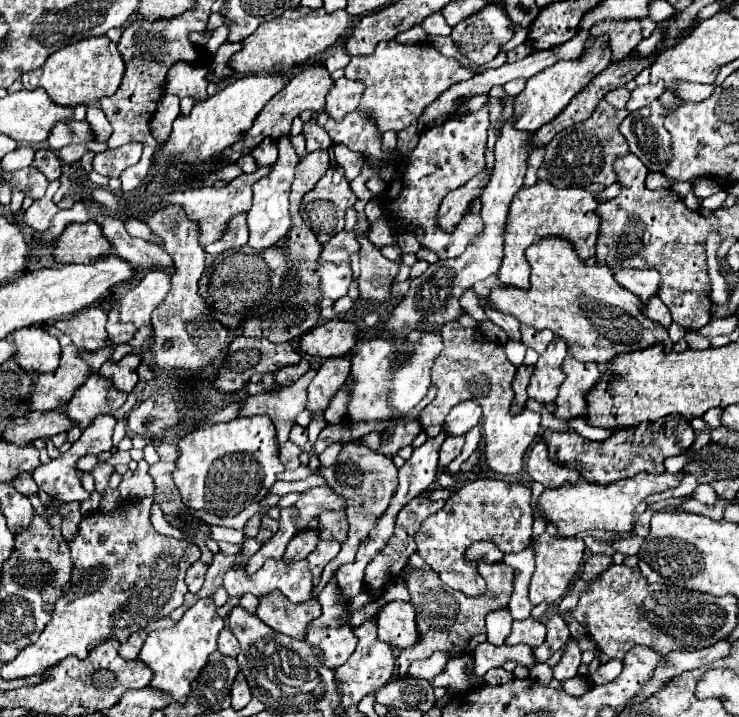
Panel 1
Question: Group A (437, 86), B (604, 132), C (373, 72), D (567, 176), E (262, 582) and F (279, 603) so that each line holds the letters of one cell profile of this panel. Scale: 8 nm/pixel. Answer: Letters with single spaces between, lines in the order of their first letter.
A C
B D
E
F

